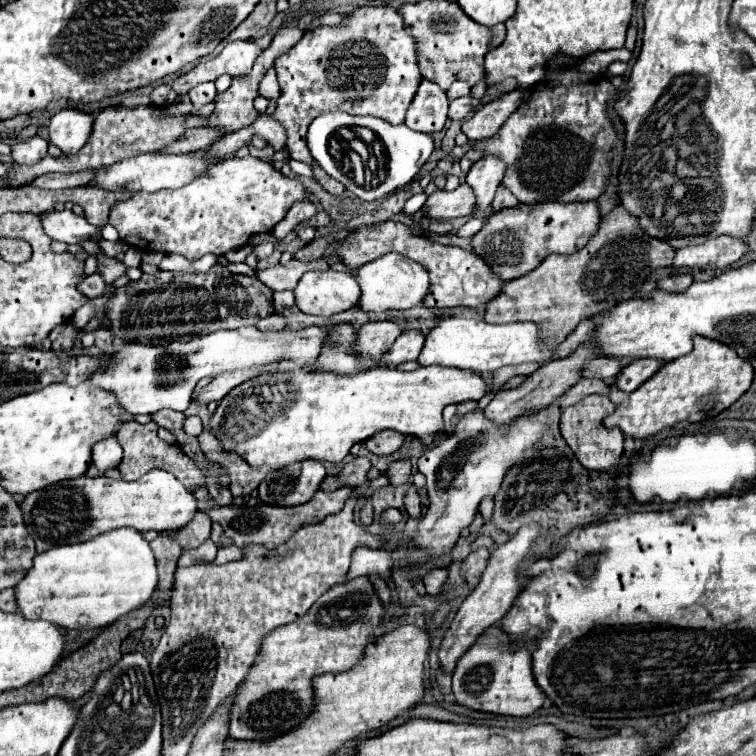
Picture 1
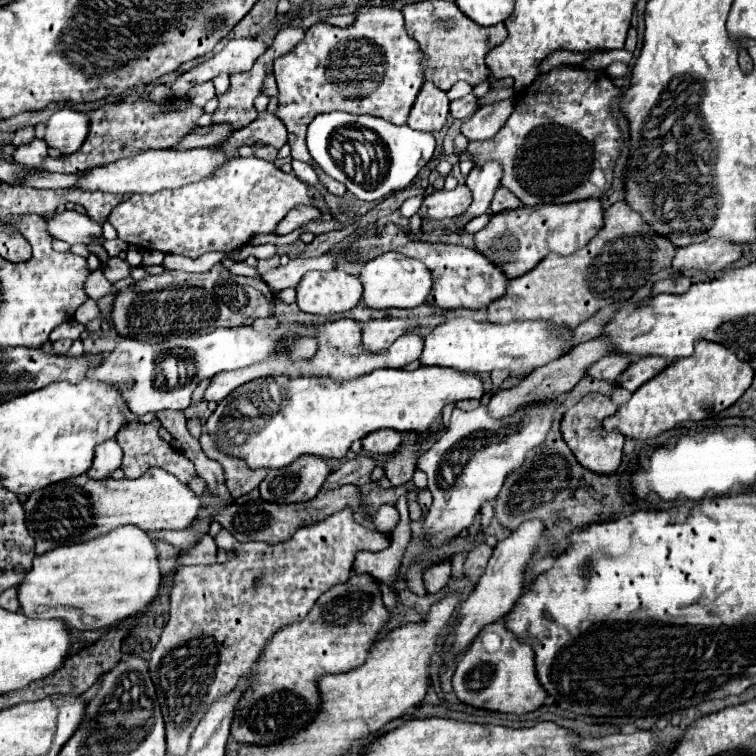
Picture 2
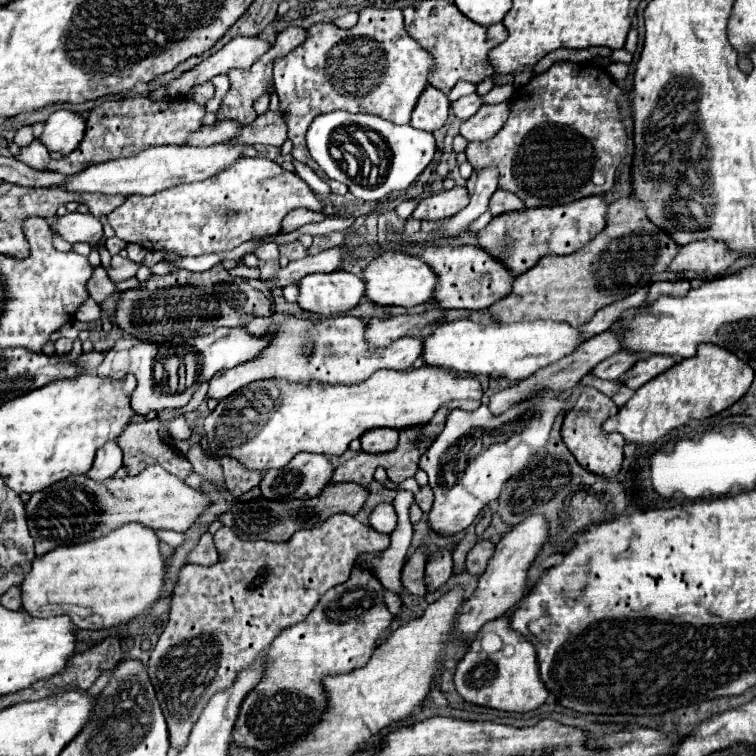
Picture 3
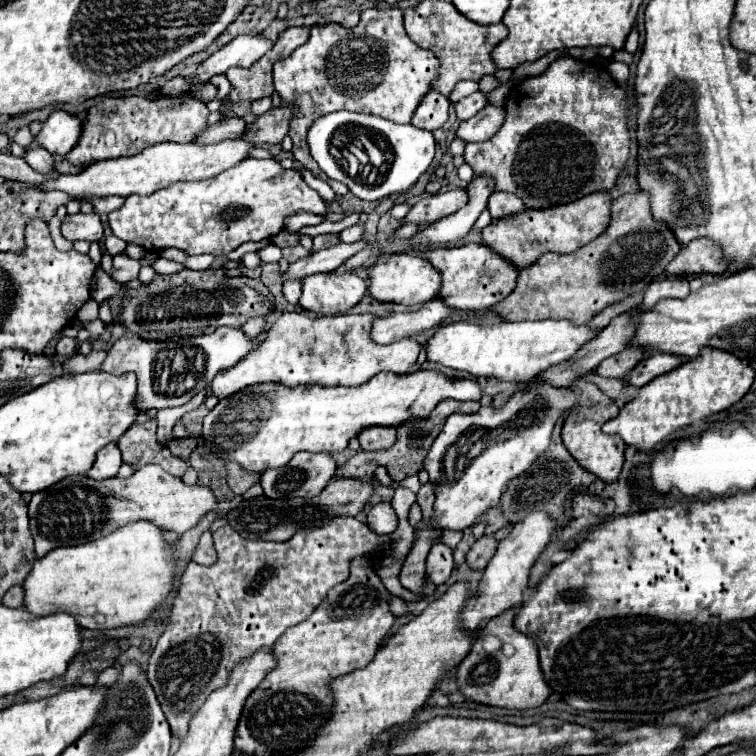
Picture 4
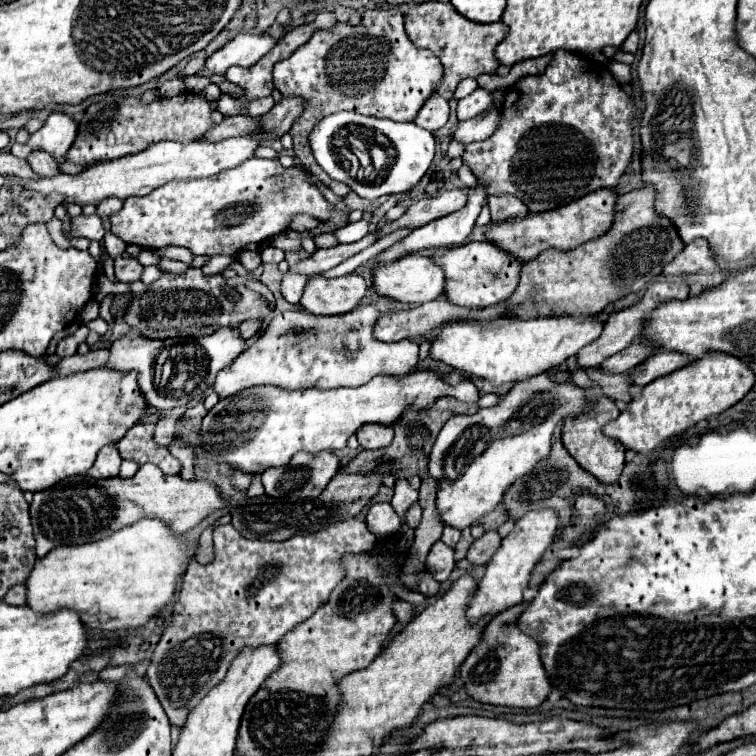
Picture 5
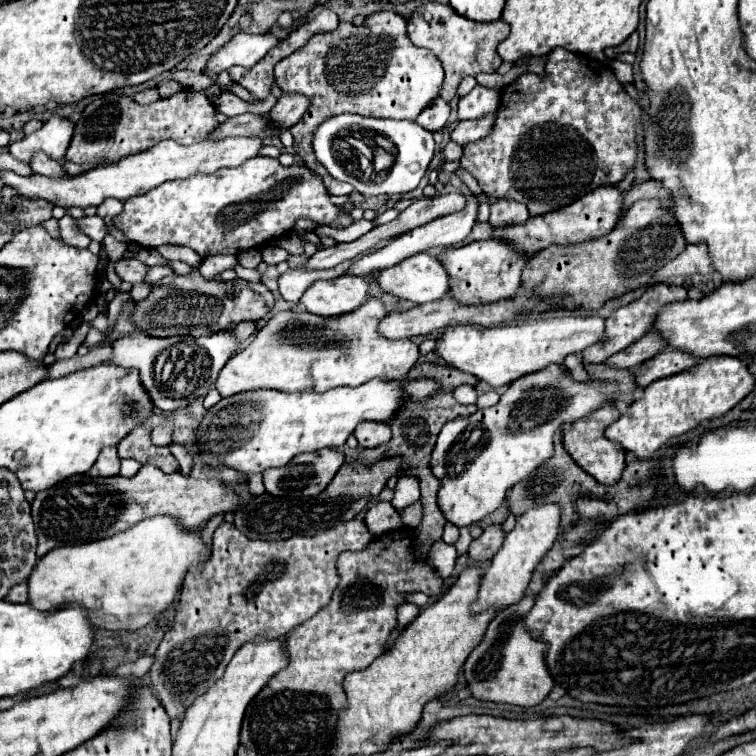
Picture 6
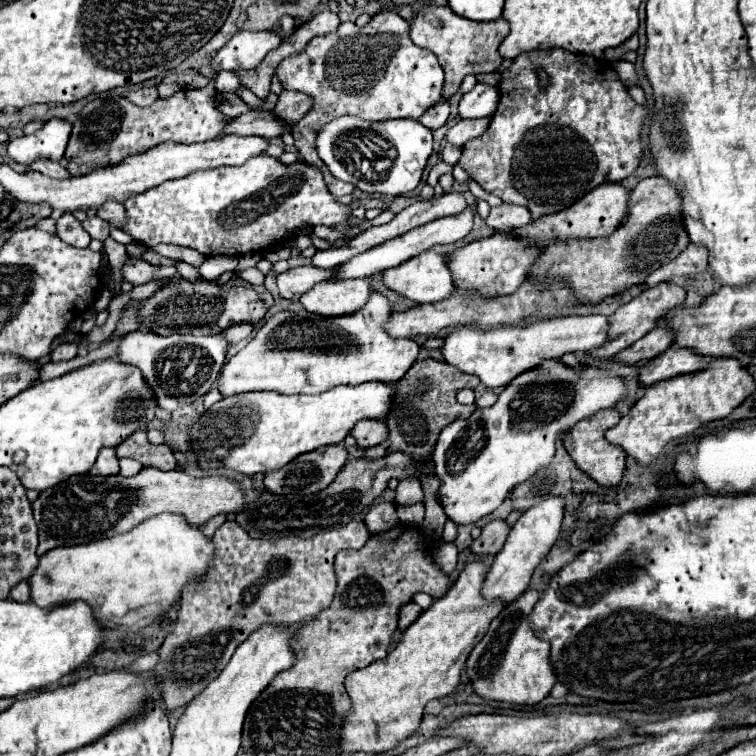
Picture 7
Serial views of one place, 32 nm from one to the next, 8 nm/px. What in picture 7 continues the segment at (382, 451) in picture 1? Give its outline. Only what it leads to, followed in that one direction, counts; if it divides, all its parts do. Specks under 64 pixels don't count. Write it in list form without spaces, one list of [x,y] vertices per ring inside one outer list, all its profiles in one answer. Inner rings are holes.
[[[360,420],[360,424],[352,430],[352,436],[360,448],[378,446],[388,440],[388,426],[382,420]]]

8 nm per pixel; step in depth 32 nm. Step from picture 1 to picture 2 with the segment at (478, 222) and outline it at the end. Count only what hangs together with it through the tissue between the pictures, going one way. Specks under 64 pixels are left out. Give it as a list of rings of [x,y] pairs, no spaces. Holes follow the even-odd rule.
[[[490,214],[476,216],[476,218],[472,218],[460,232],[462,232],[462,234],[476,234],[478,230],[482,230],[482,228],[488,224],[488,220],[490,220]]]

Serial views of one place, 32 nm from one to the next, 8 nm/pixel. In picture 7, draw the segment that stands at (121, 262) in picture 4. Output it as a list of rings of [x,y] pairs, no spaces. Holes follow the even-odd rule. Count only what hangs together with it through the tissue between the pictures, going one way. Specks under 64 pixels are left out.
[[[126,258],[126,262],[122,264],[122,278],[132,282],[134,286],[136,284],[146,284],[146,282],[150,282],[156,268],[158,266],[152,266],[148,262],[140,260],[140,258]]]

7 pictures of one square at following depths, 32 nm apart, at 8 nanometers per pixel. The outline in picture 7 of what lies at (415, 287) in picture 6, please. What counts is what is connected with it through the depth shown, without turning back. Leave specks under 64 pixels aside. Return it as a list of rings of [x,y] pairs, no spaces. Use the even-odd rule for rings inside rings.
[[[426,250],[406,262],[402,262],[396,268],[390,268],[386,272],[382,272],[382,284],[390,290],[394,290],[396,294],[410,298],[418,304],[426,304],[426,302],[438,302],[448,298],[450,294],[454,294],[454,284],[452,284],[452,274],[444,262],[444,254],[434,252],[434,250]]]

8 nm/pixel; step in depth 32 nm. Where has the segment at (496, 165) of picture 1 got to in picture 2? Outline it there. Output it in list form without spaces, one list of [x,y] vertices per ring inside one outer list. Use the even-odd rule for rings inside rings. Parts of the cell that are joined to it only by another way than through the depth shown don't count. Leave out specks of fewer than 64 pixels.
[[[496,160],[476,164],[466,178],[466,186],[472,190],[474,202],[472,208],[468,208],[464,216],[460,216],[460,220],[472,220],[484,214],[490,208],[494,192],[500,186],[500,180],[502,180],[502,166]]]

